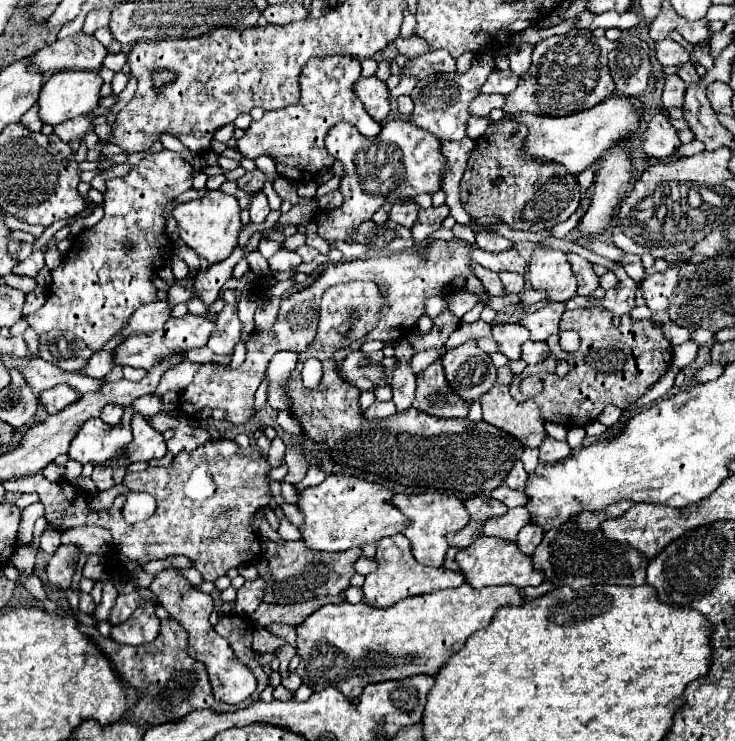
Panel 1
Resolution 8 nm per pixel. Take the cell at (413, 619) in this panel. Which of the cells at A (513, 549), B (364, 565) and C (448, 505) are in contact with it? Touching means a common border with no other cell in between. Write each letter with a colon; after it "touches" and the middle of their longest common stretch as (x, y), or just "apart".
A: touches (492, 585)
B: apart
C: apart

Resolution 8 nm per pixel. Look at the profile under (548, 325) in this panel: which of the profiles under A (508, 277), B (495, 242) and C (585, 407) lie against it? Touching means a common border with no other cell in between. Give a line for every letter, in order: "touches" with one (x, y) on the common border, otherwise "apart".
A: apart
B: apart
C: touches (560, 320)

